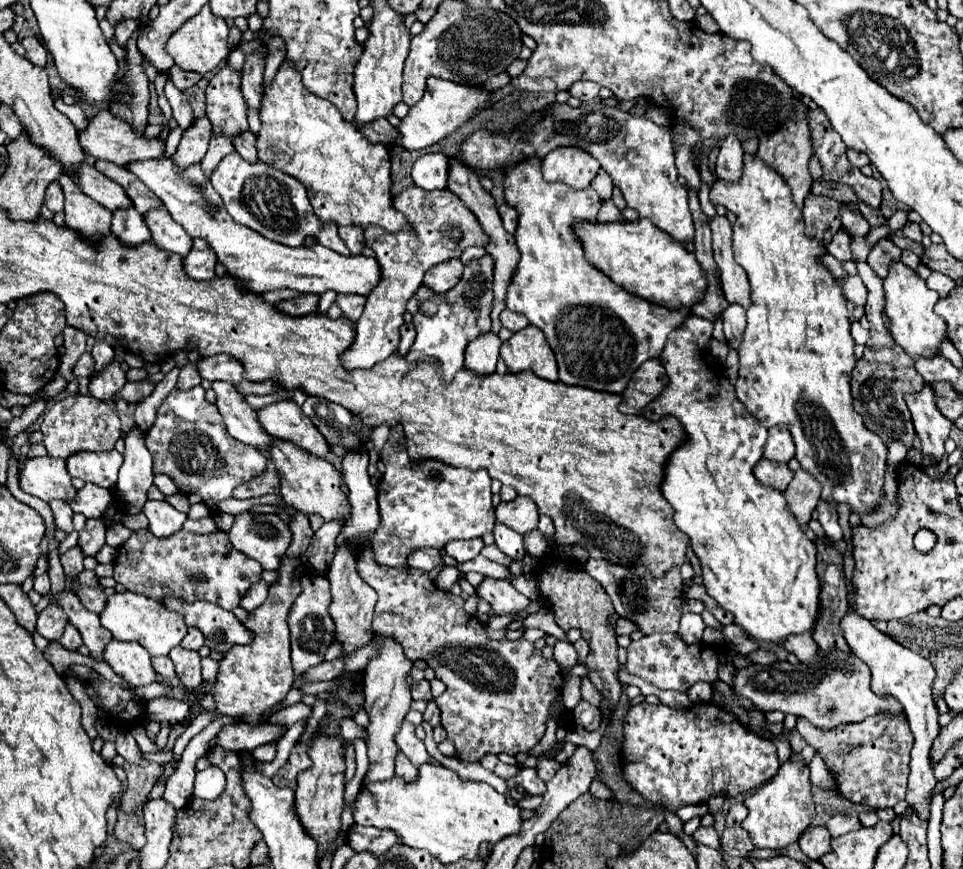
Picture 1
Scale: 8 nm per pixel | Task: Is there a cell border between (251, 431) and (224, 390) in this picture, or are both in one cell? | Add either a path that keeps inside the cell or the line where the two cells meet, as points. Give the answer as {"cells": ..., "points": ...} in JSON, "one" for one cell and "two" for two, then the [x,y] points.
{"cells":"one","points":[[252,430]]}

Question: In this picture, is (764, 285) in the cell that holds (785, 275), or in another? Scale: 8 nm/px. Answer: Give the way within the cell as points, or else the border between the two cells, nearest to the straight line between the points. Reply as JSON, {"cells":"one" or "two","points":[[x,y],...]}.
{"cells":"one","points":[[780,290]]}

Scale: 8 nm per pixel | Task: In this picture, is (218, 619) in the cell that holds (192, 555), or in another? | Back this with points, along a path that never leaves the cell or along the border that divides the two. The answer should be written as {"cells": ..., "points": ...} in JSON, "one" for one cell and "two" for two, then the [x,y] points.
{"cells":"two","points":[[164,604],[165,598],[168,597],[178,598],[190,603],[207,600],[207,602],[218,604],[225,610],[232,611]]}

